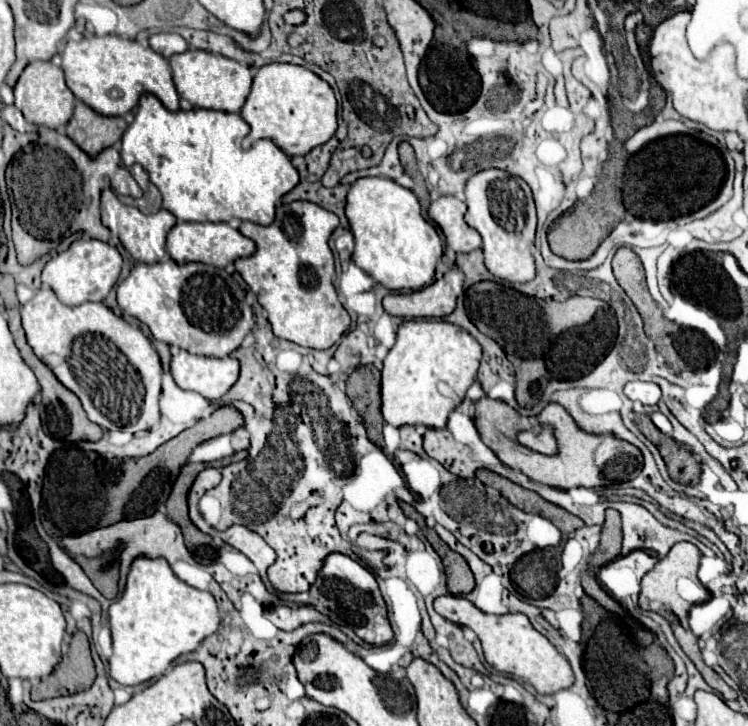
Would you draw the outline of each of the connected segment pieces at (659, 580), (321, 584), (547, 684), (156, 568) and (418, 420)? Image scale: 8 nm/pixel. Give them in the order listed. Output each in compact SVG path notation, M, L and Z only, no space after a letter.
M676 543L676 545L670 549L670 553L668 553L662 561L658 561L652 571L648 571L648 573L644 575L644 579L642 579L642 583L640 583L642 589L640 589L638 607L644 609L644 611L654 611L654 613L662 615L664 619L668 619L668 623L672 625L672 631L674 631L674 635L676 635L680 647L682 647L684 653L694 661L696 669L700 671L700 675L704 677L704 681L706 681L712 689L716 689L716 691L720 691L720 693L726 693L726 691L728 691L728 685L722 681L722 677L720 677L716 671L712 671L712 669L702 661L700 647L698 647L698 637L696 637L696 635L690 631L690 627L688 627L688 609L692 607L692 603L680 599L680 595L678 595L678 579L680 579L680 577L696 579L698 565L700 565L700 551L698 551L698 547L692 545L692 543Z
M342 553L328 555L312 589L300 595L288 595L288 601L298 605L312 605L316 611L330 617L334 625L352 627L352 631L370 645L386 645L394 637L386 615L386 603L380 595L376 577L366 567Z
M444 595L434 601L434 609L448 621L470 627L482 641L486 661L502 673L520 677L528 681L540 695L552 695L560 689L566 689L574 683L574 673L568 659L542 635L538 633L526 615L508 613L508 615L488 615L474 607L468 599L456 595Z
M138 557L132 563L124 595L120 597L120 601L114 601L110 605L108 615L110 615L110 631L114 639L114 653L108 661L110 675L122 685L140 685L154 677L164 675L174 663L174 659L198 649L206 637L218 631L220 625L218 605L210 591L200 591L180 581L164 559L146 559L146 557Z
M406 321L398 329L396 345L384 359L381 370L381 411L384 423L402 427L402 425L424 425L434 429L444 429L448 415L462 403L468 387L476 381L480 367L482 349L478 341L448 321Z

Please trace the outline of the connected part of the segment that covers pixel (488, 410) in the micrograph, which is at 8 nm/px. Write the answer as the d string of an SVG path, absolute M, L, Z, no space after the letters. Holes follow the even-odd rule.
M482 397L476 401L476 429L482 441L504 461L508 467L524 473L526 477L546 483L558 489L572 489L572 487L606 487L612 483L630 481L636 473L642 471L644 459L638 447L616 439L614 435L592 435L580 431L576 421L568 411L558 403L548 403L546 409L538 417L522 417L504 401L494 401L490 397ZM536 425L554 425L556 439L558 439L558 455L542 455L526 449L516 441L516 433L522 429L532 429Z

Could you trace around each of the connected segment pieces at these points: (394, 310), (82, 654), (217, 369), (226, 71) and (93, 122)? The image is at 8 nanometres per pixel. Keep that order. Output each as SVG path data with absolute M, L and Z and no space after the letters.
M444 279L412 293L390 293L384 297L384 309L402 319L446 317L456 307L456 293Z
M84 639L82 643L72 643L70 653L66 655L66 663L60 663L52 675L48 675L44 681L32 687L32 699L50 699L50 697L60 697L60 695L72 695L78 691L88 689L94 679L94 661L88 651L88 641Z
M180 351L170 363L172 377L180 389L196 391L208 401L218 401L236 383L240 363L234 357L204 357Z
M188 49L184 53L172 55L170 67L172 67L174 83L176 83L180 97L200 109L238 113L252 87L250 67L246 67L234 59L228 59L224 55L214 55L214 53L200 51L200 49Z
M76 103L74 117L70 119L66 133L82 151L86 151L90 157L96 157L102 149L120 141L126 127L128 123L124 117L102 117L88 105Z

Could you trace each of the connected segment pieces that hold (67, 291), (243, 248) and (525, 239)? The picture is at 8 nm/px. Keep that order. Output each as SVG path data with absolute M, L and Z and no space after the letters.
M80 239L70 249L52 257L44 271L42 283L46 283L64 305L80 305L86 301L104 301L118 281L122 269L122 255L116 247L98 239Z
M178 221L176 227L168 233L166 251L176 263L208 263L214 267L224 269L228 263L234 263L240 257L248 257L256 251L254 241L244 237L238 229L232 229L228 223L192 223L192 221Z
M486 169L476 173L466 183L466 223L474 227L484 241L484 261L488 271L498 279L526 283L534 279L534 257L530 245L534 243L536 211L532 191L520 177L508 175L500 169Z

